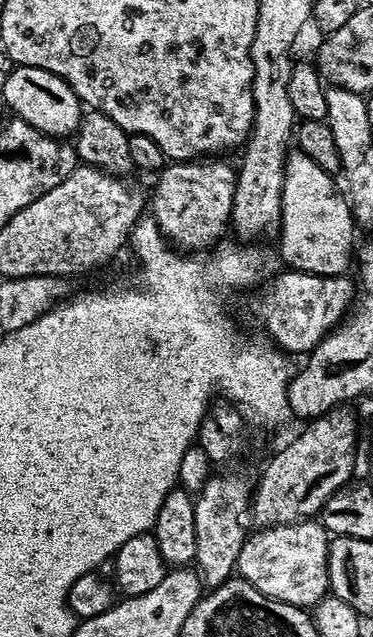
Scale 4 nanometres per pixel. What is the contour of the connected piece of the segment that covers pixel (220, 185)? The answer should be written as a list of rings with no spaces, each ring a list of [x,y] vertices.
[[[226,158],[170,162],[161,169],[148,208],[154,211],[151,212],[152,218],[158,229],[175,249],[198,254],[213,249],[225,237],[222,235],[228,232],[237,177],[235,165],[230,165]]]

